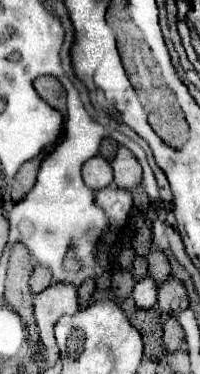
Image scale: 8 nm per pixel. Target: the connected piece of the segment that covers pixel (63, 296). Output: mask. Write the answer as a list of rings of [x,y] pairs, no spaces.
[[[52,283],[42,293],[34,295],[34,315],[40,331],[40,341],[44,347],[56,347],[54,325],[62,313],[78,311],[76,285],[72,283]]]

